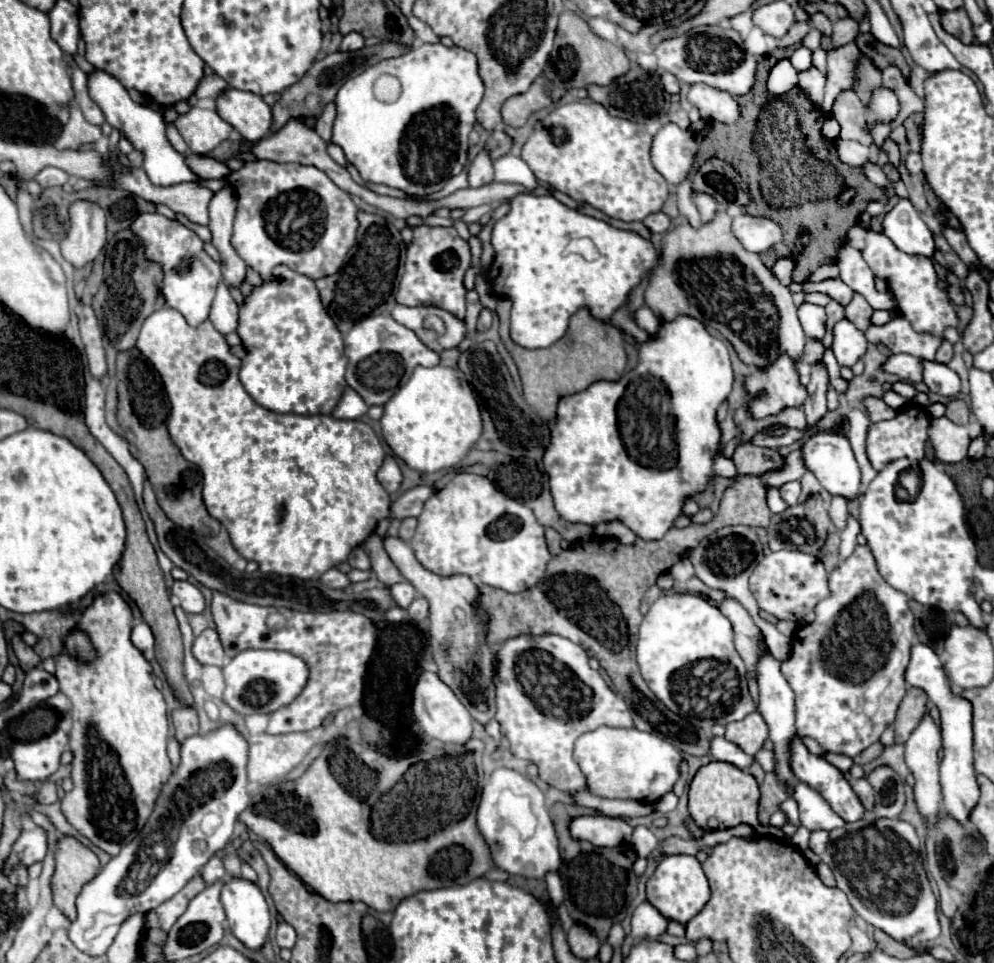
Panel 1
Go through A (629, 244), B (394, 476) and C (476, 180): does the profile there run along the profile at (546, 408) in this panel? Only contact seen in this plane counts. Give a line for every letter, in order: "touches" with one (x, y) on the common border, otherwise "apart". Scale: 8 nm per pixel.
A: touches (553, 342)
B: apart
C: apart

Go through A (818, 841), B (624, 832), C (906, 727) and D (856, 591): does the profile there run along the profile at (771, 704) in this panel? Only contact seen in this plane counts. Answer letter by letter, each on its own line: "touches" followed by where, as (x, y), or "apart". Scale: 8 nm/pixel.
A: apart
B: apart
C: apart
D: touches (793, 696)

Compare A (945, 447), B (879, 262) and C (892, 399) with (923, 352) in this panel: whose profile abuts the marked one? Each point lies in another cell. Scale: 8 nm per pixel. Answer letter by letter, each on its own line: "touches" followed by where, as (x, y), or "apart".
A: apart
B: touches (916, 330)
C: apart

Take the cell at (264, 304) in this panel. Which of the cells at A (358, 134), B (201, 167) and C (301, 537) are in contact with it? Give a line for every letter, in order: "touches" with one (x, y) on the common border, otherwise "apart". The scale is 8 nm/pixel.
A: apart
B: apart
C: touches (267, 408)

